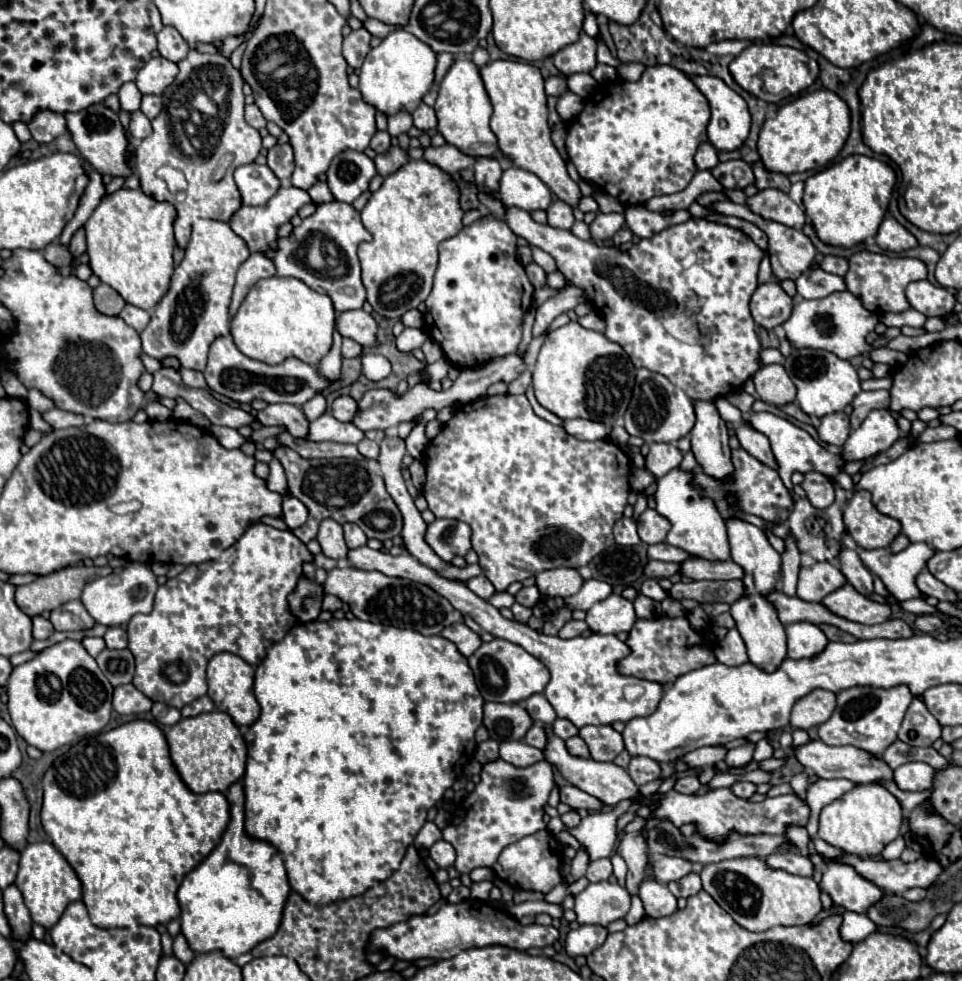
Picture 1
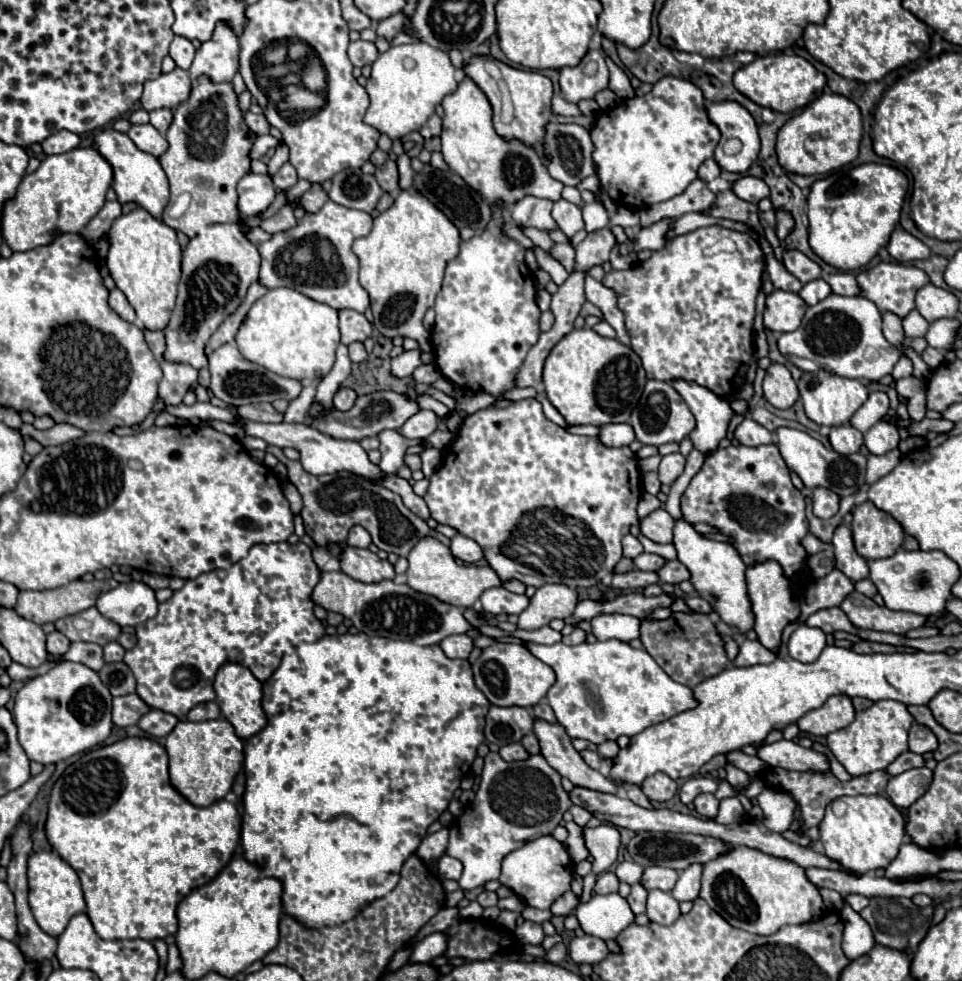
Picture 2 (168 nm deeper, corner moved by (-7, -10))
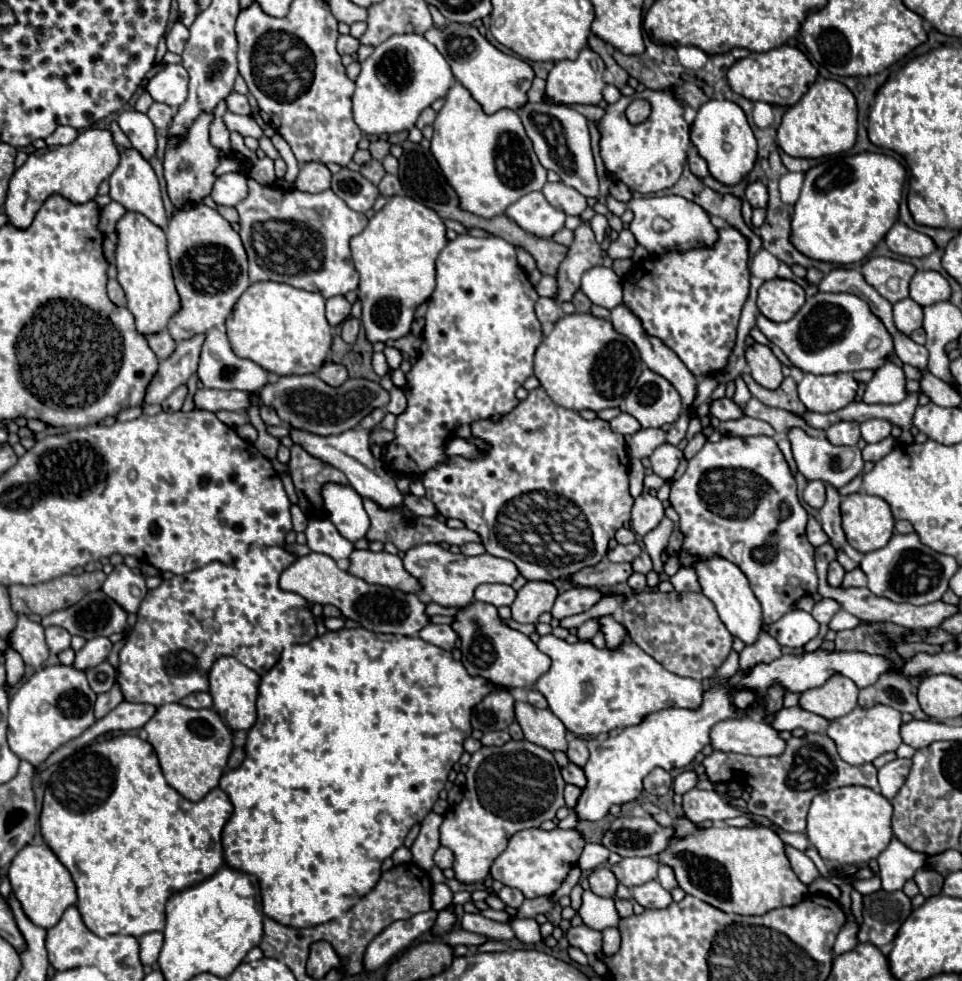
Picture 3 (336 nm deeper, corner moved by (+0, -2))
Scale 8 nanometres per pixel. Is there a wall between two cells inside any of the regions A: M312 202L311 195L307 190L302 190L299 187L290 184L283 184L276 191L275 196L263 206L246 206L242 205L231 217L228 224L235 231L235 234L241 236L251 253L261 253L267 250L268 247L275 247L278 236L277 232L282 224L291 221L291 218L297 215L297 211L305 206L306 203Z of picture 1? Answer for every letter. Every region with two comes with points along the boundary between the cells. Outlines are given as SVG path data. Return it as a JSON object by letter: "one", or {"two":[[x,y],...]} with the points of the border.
{"A":"one"}

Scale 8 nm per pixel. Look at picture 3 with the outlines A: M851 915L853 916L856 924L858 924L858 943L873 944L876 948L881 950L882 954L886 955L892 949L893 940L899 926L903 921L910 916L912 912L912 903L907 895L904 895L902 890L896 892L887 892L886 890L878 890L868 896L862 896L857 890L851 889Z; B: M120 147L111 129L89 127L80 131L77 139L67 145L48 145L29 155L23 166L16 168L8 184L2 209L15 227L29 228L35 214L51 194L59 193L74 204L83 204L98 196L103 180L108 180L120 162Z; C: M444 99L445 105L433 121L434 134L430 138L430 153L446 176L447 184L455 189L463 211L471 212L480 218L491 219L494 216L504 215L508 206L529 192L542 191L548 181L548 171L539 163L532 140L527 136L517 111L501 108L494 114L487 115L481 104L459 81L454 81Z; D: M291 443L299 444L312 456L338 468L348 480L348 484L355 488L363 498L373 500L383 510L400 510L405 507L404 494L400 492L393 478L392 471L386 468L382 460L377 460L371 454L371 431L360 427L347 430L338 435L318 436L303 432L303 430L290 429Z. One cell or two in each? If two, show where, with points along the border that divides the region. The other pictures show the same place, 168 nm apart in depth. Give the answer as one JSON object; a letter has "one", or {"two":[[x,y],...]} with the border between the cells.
{"A":{"two":[[864,897],[862,899],[862,919],[859,925]]},"B":"one","C":"one","D":"one"}

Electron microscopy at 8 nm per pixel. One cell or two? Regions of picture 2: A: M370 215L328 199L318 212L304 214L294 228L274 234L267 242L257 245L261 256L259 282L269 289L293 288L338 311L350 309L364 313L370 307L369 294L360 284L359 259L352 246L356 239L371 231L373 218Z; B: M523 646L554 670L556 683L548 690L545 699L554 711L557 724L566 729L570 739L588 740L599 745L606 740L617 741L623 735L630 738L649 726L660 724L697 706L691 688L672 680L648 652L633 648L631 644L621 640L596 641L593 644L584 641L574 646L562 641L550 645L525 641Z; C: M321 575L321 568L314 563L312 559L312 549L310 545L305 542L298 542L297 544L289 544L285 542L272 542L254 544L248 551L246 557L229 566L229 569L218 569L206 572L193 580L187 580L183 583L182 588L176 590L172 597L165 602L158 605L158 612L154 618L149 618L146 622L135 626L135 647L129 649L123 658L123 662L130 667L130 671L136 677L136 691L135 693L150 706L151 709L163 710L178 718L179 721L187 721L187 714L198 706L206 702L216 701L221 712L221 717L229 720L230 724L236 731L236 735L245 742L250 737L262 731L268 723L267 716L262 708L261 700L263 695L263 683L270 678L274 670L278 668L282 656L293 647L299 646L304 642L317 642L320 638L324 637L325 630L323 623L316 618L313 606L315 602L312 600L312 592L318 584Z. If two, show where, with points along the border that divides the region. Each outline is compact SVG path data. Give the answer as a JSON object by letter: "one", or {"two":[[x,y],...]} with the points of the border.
{"A":"one","B":"one","C":{"two":[[262,683],[241,663],[228,661],[216,671],[214,676],[212,687],[215,700]]}}

